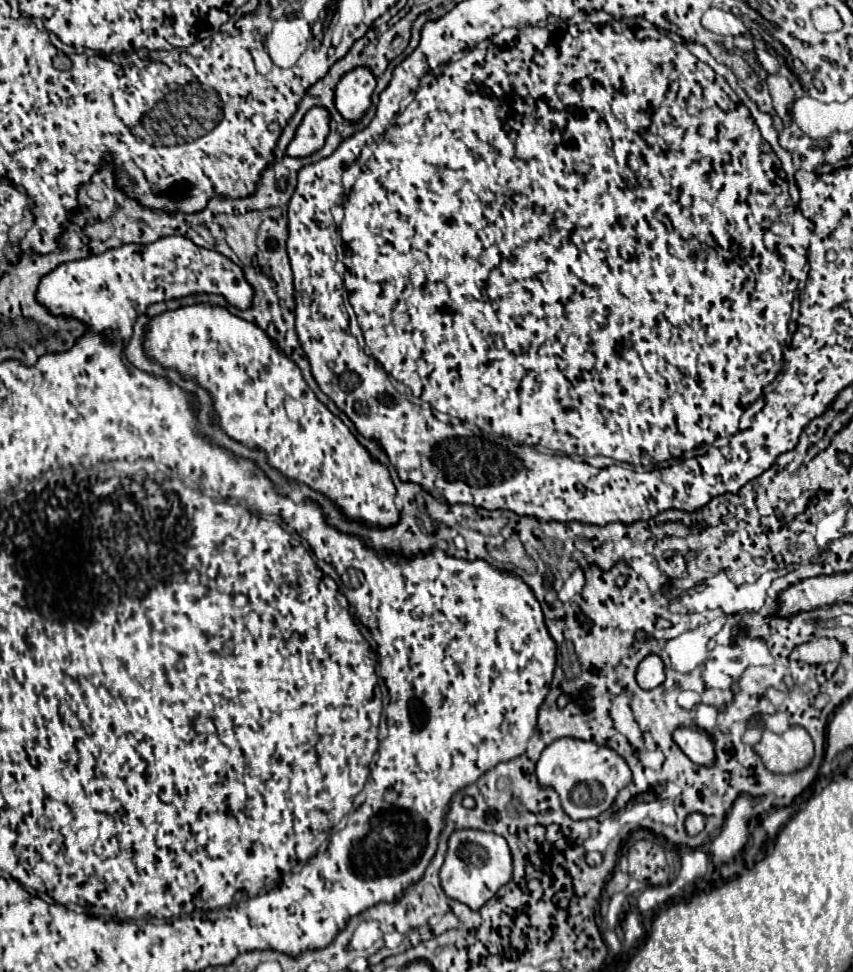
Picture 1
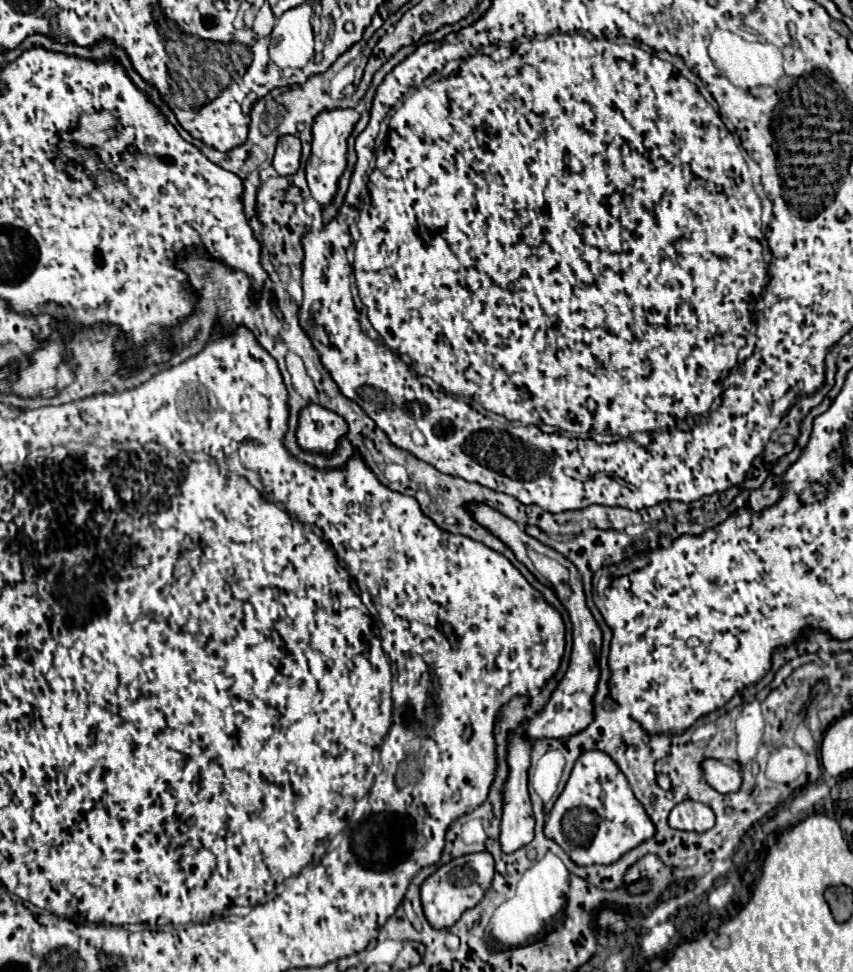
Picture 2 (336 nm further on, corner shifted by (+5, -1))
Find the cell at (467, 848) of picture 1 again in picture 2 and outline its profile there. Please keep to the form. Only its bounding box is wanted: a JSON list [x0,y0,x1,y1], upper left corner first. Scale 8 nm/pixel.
[420,852,494,930]

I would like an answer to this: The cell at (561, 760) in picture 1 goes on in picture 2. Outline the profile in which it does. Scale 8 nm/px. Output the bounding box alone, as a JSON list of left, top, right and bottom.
[544,752,656,866]

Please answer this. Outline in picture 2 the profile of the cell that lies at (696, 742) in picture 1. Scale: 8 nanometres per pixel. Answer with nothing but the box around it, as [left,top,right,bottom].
[702,760,742,794]

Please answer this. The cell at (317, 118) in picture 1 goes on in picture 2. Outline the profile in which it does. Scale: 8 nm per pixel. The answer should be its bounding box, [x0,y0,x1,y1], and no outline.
[272,136,300,176]

